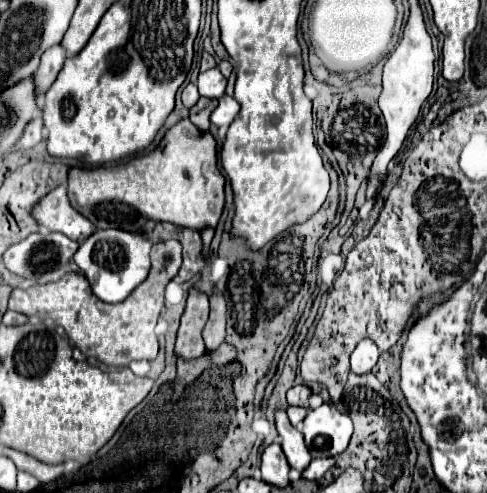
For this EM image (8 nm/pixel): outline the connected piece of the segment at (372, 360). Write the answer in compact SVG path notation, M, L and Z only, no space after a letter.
M365 338L357 344L357 348L351 354L351 370L353 372L371 372L371 368L377 364L379 348L373 340Z

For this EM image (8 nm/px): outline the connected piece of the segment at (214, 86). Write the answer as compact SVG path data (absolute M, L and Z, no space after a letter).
M211 68L207 72L201 72L197 78L197 88L199 94L205 98L221 98L225 94L227 80L219 72L219 68Z

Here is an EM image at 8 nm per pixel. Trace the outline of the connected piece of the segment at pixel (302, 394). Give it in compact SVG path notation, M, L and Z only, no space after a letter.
M299 384L287 392L287 402L289 402L289 406L309 408L309 396L311 396L311 390L305 384Z

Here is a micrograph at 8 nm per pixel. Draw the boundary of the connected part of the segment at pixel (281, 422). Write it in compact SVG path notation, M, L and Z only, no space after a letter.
M277 412L275 420L277 420L277 432L281 436L281 448L289 460L289 466L303 472L311 462L311 454L305 446L303 434L291 426L285 412Z

